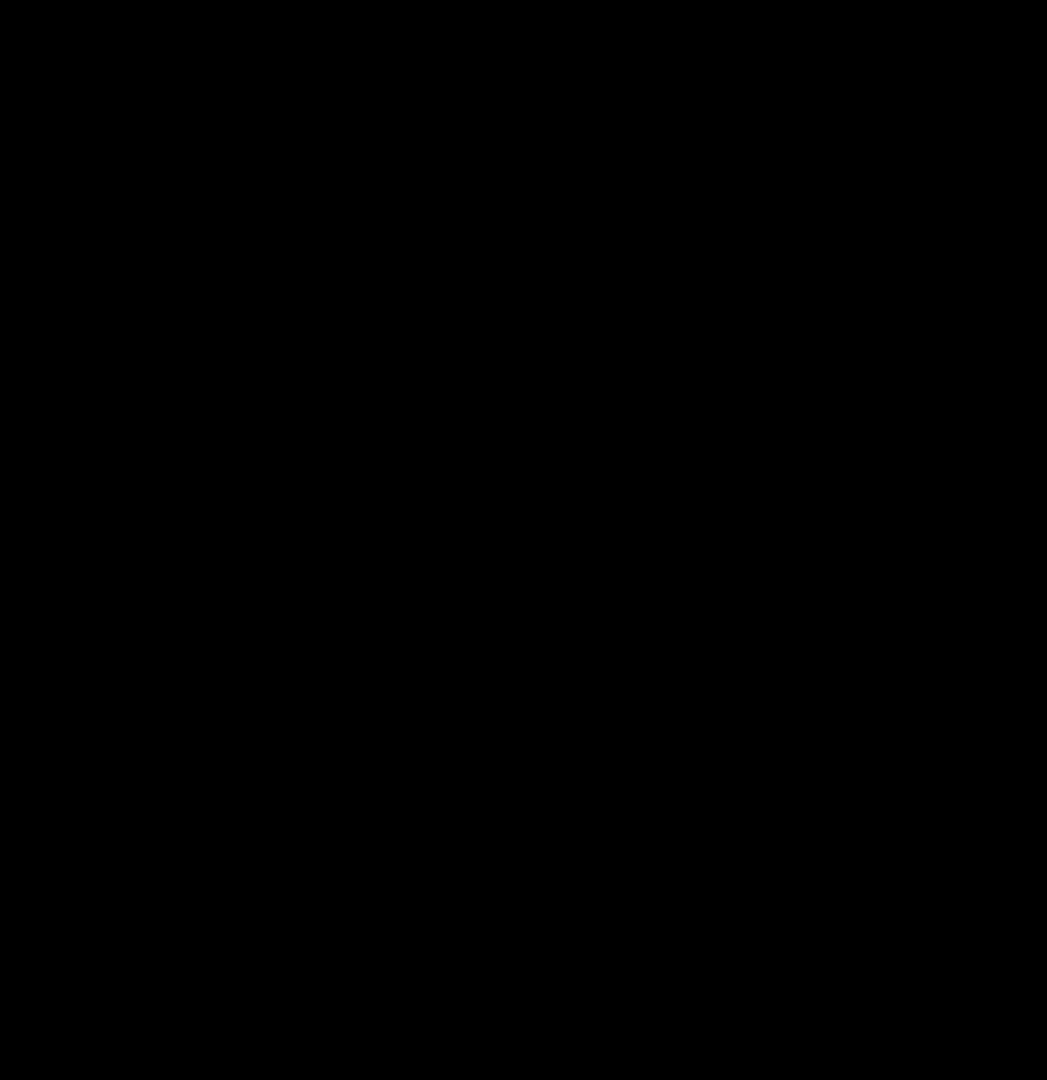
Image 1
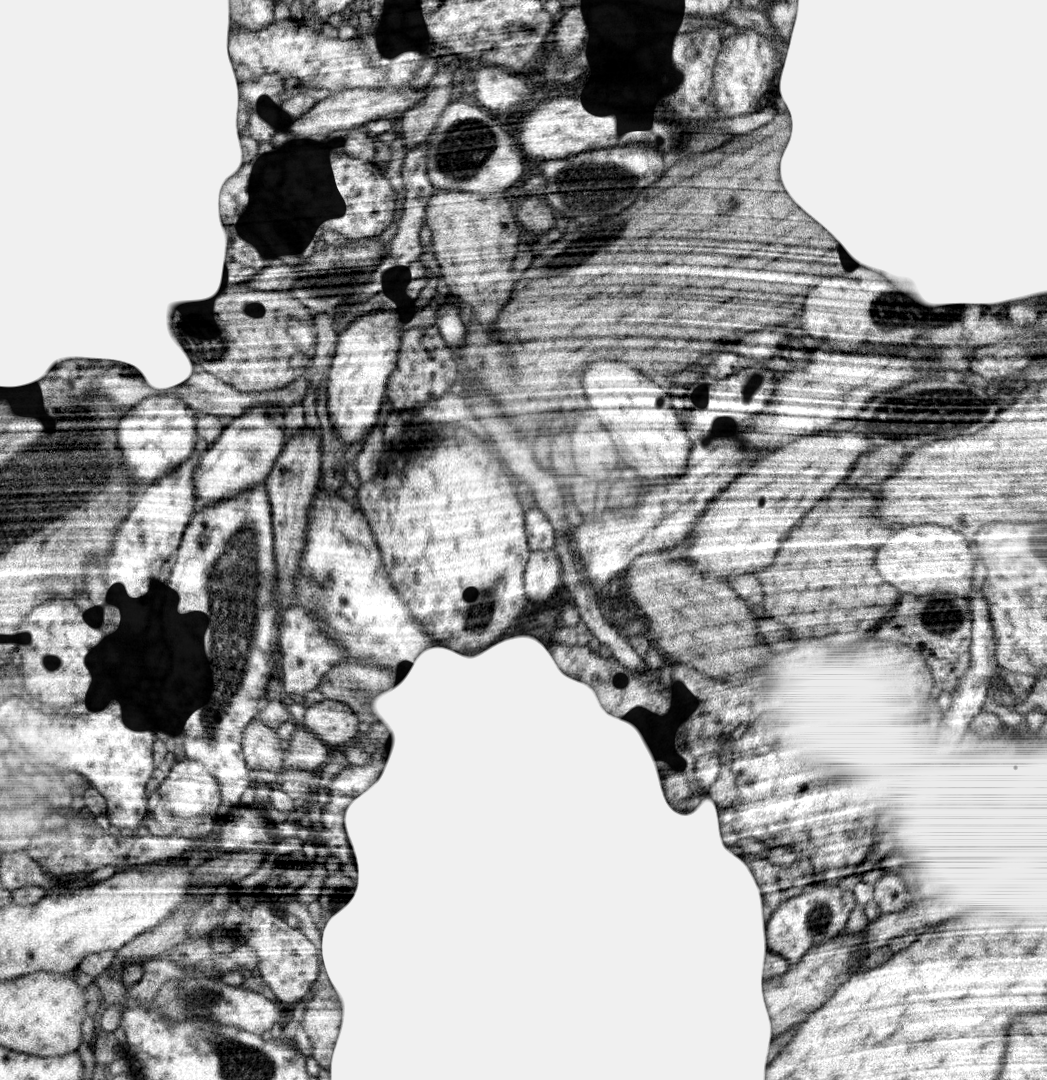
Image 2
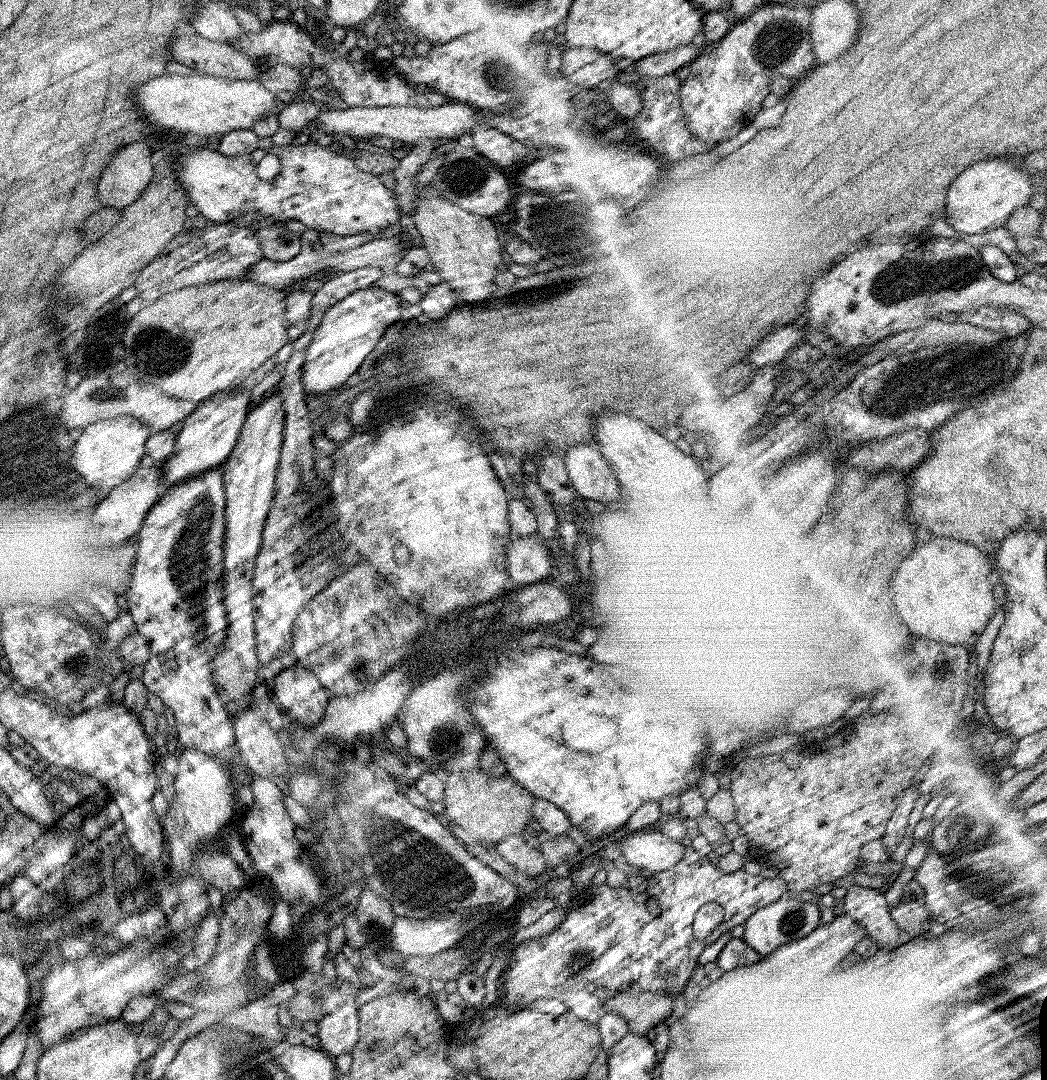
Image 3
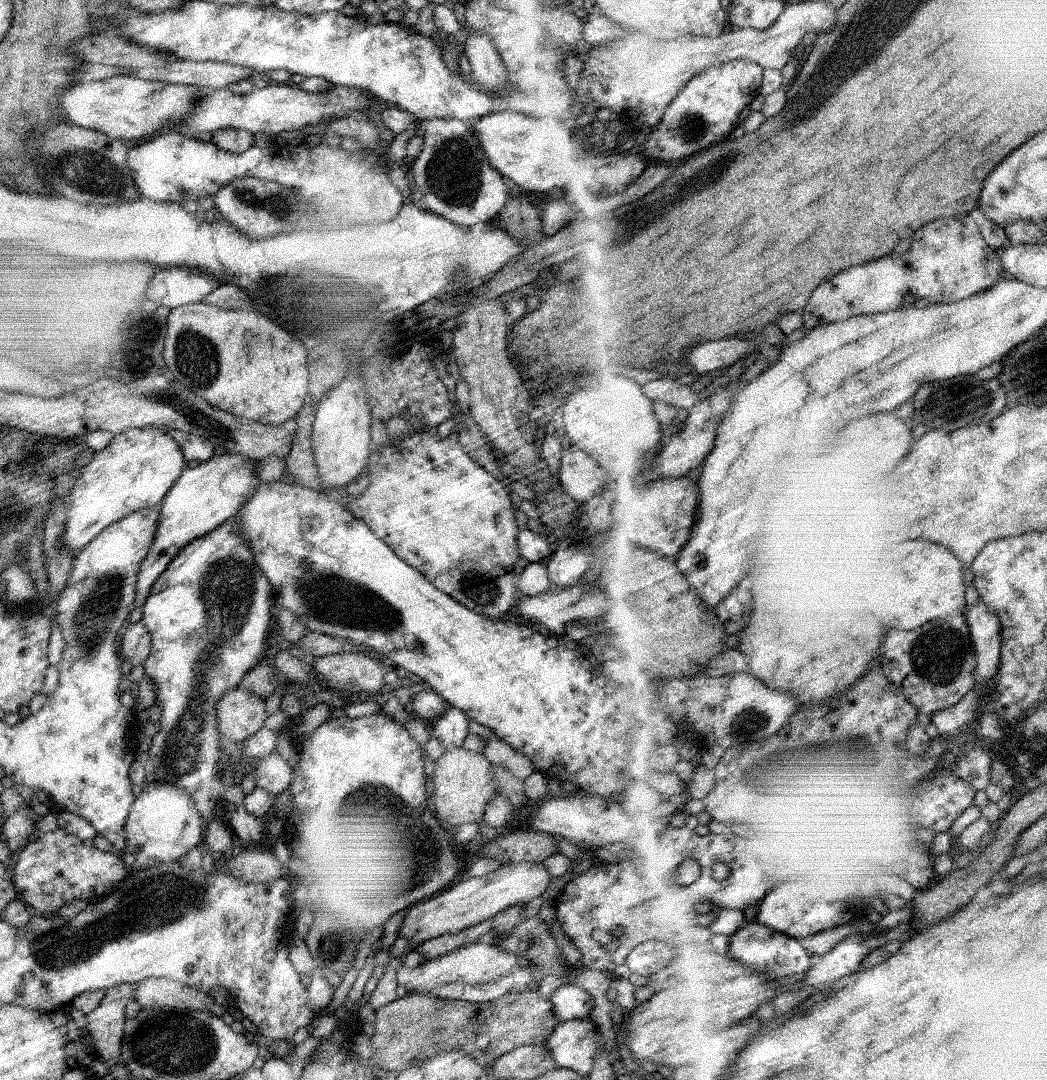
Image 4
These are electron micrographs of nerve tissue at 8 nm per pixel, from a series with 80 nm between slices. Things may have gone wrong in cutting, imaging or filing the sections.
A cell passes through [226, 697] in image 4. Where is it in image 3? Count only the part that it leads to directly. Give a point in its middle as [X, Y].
[260, 747]

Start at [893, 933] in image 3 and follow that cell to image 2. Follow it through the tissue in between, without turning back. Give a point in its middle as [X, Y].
[889, 893]

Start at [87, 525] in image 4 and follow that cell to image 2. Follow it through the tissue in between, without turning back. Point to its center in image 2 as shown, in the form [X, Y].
[157, 435]

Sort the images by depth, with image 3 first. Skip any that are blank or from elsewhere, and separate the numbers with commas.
3, 2, 4

